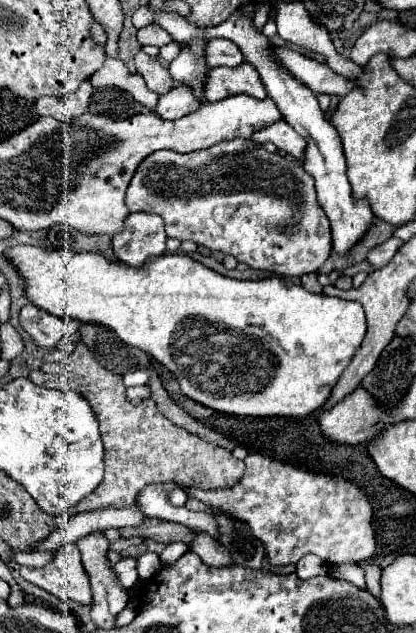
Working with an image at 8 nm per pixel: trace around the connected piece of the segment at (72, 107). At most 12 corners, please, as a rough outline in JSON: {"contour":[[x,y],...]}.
{"contour":[[92,84],[64,98],[38,98],[40,116],[66,122],[88,110]]}

